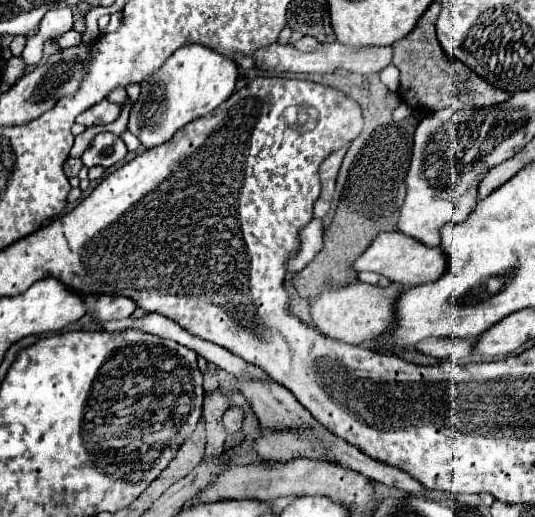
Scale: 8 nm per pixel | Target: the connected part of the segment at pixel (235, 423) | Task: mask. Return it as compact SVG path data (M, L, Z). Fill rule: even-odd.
M231 407L227 413L225 413L225 417L223 417L223 427L225 427L225 431L229 431L229 433L237 433L239 429L241 429L241 425L243 425L243 407Z

